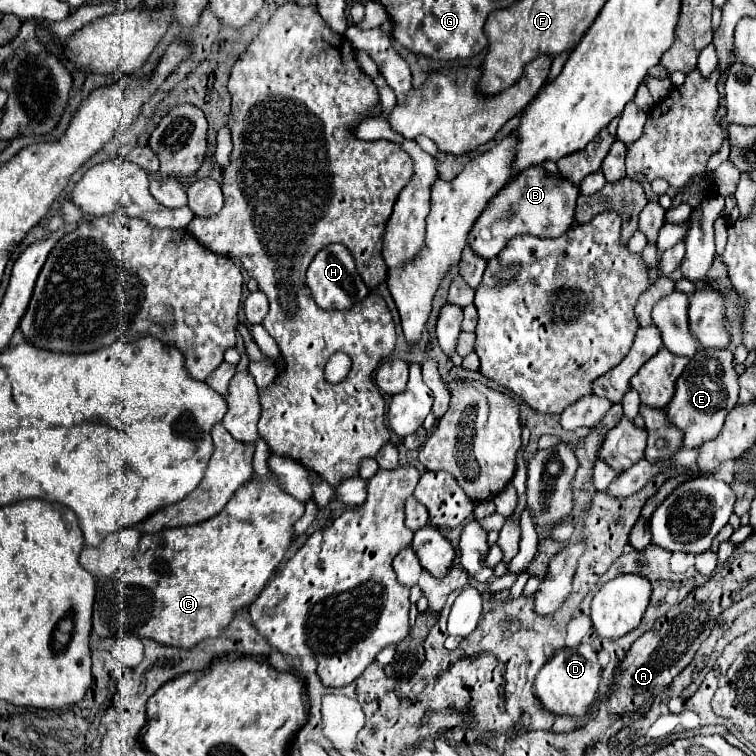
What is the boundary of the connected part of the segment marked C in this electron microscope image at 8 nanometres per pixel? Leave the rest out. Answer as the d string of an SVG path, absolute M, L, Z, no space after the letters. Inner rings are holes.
M271 473L265 481L253 479L243 485L235 497L231 497L229 505L209 521L143 535L137 553L125 557L125 565L111 579L97 581L95 609L103 625L115 639L123 635L149 637L181 649L189 649L207 637L219 637L231 623L235 611L251 605L265 583L275 575L275 569L293 541L293 523L303 513L305 505L281 491L275 473Z

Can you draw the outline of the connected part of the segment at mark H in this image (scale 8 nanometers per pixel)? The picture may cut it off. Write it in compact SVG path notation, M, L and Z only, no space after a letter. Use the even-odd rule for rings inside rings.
M341 243L337 245L327 245L325 249L321 249L315 259L311 261L309 269L307 269L307 287L315 299L315 303L321 309L351 309L355 303L363 301L369 293L367 285L363 283L361 275L355 269L355 261L349 253L349 249Z

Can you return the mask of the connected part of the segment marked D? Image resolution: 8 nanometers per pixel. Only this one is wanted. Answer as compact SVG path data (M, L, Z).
M581 643L577 647L559 649L537 673L535 679L535 695L539 701L555 715L567 717L581 717L589 711L597 687L601 679L601 665L597 663L597 653L589 643Z

